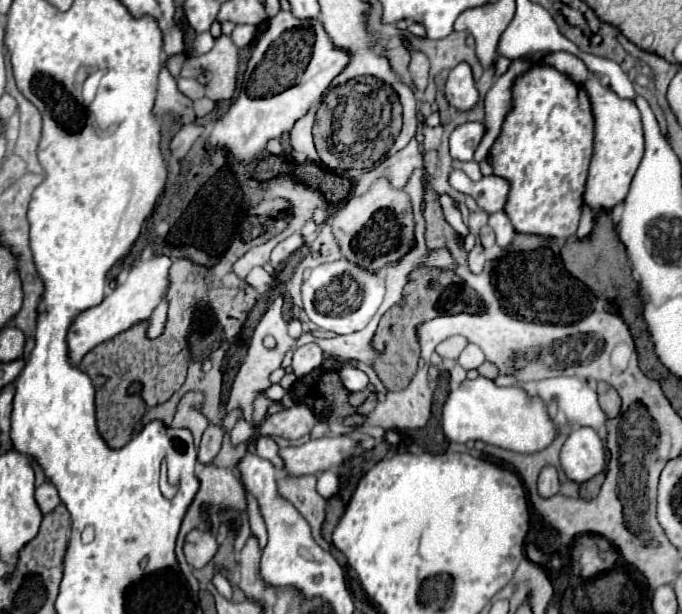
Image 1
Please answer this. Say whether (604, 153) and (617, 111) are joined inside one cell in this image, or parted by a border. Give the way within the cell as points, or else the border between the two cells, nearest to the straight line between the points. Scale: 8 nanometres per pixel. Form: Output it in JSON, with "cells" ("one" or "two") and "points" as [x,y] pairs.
{"cells":"one","points":[[602,133]]}

